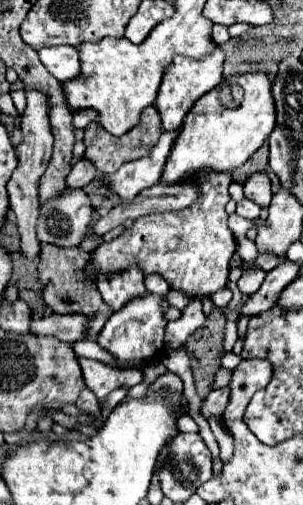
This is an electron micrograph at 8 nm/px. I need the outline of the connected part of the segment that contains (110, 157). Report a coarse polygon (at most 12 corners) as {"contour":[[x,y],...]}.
{"contour":[[158,110],[116,138],[88,124],[86,154],[100,172],[148,156],[160,138]]}

